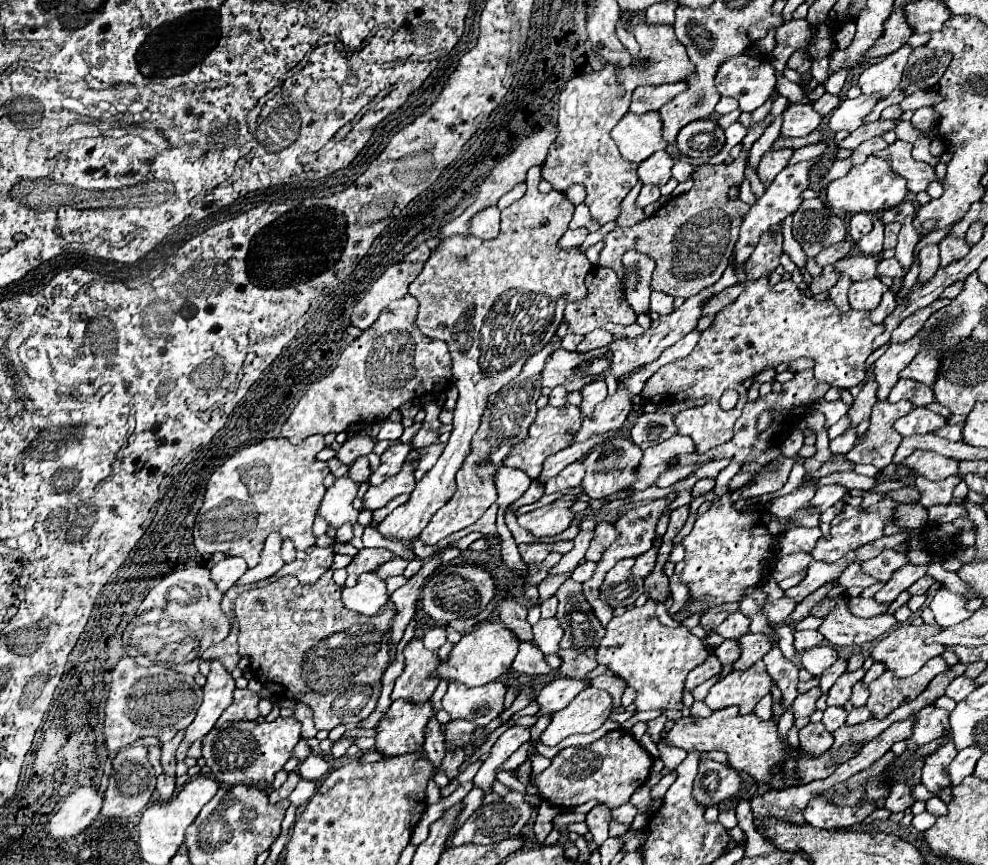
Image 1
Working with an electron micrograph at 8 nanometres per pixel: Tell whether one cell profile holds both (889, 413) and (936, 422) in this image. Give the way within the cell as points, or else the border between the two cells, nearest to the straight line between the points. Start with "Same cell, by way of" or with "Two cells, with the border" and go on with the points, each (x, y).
Two cells, with the border (903, 438), (895, 430), (894, 423), (917, 407)

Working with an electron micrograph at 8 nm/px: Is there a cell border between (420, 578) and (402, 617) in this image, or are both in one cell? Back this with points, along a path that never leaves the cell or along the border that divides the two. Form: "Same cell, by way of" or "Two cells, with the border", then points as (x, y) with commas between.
Same cell, by way of (410, 598)

